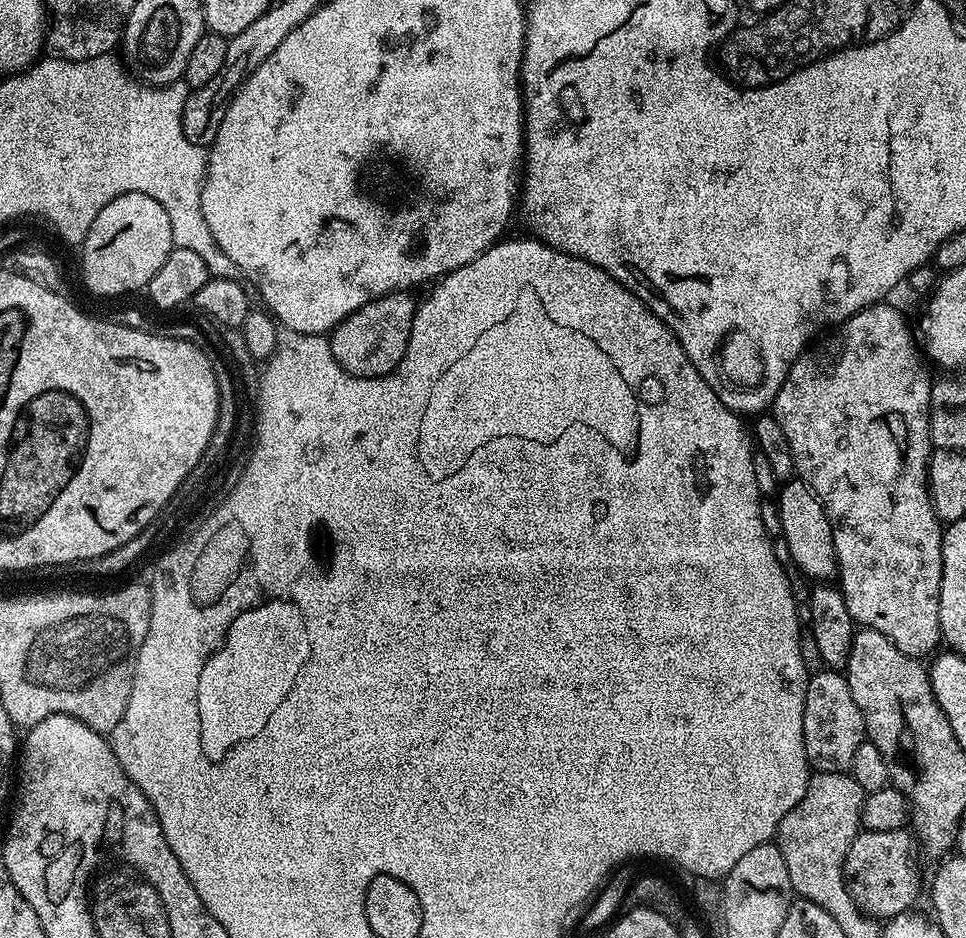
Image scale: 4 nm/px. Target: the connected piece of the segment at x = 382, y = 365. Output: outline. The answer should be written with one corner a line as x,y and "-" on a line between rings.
394,291
362,306
332,329
332,353
342,370
355,376
385,376
387,372
394,371
398,362
402,362
402,354
406,354
412,319
416,316
417,301
408,296
411,295
407,291

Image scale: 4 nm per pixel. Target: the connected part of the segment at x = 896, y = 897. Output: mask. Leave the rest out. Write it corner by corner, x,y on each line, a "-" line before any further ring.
862,830
855,838
844,863
844,881
854,902
866,915
884,922
909,911
920,896
920,864
916,861
918,840
911,831

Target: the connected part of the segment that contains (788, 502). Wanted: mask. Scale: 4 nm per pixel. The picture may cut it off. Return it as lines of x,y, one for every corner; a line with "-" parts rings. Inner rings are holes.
793,478
783,485
780,501
776,504
776,512
780,515
780,532
784,535
784,544
788,547
787,559
796,563
800,572
808,576
821,576
824,582
831,581
837,575
836,551
834,550
834,534
832,523
822,506
822,502
814,494
814,490
803,479

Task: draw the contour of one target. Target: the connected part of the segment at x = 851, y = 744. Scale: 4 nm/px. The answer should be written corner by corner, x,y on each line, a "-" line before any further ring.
825,670
809,675
806,702
802,710
802,738
806,758
816,772
848,772
858,746
866,743
862,710
850,694
848,677
840,670

